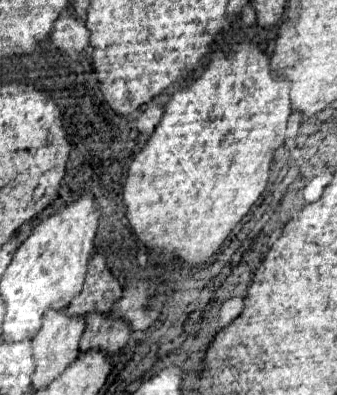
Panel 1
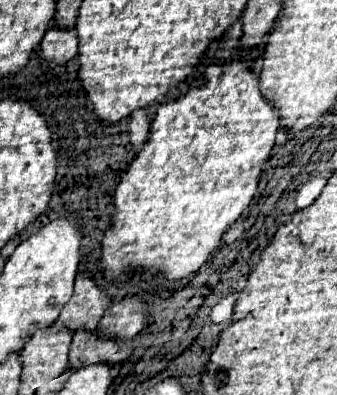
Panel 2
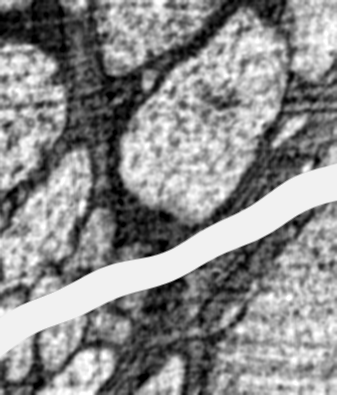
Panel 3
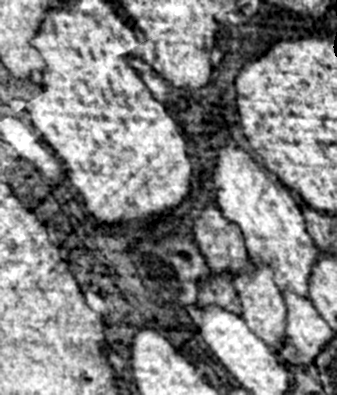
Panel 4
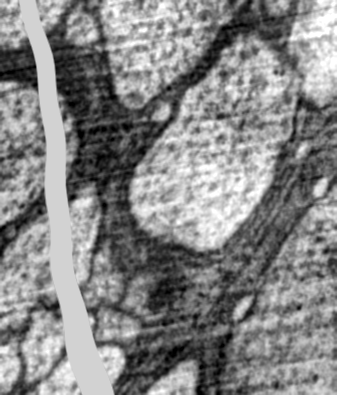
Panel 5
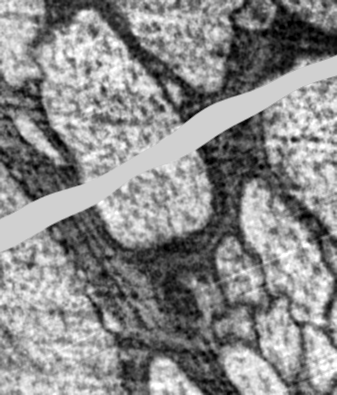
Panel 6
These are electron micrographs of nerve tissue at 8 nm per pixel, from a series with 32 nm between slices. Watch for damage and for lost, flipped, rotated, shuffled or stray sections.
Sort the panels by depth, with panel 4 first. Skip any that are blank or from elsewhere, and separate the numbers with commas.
4, 6, 3, 5, 1, 2

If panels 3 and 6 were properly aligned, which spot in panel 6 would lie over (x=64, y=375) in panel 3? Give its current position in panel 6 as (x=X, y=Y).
(x=276, y=386)

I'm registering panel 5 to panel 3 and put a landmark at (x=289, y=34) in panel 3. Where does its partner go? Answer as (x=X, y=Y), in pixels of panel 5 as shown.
(x=299, y=53)

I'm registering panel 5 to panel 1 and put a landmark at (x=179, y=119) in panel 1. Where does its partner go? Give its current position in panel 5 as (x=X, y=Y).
(x=191, y=116)

